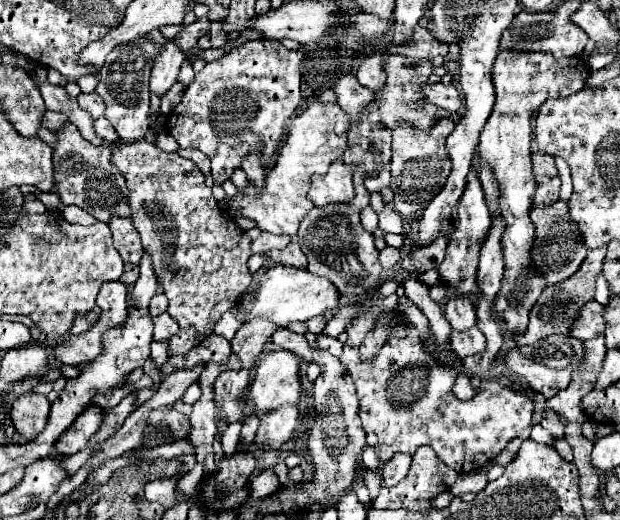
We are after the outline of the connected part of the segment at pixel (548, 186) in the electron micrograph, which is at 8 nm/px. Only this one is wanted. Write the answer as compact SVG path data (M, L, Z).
M533 152L531 154L533 162L533 178L535 178L535 196L531 202L531 208L535 206L549 206L559 200L559 188L561 188L561 178L555 168L555 160L549 154L543 152Z

